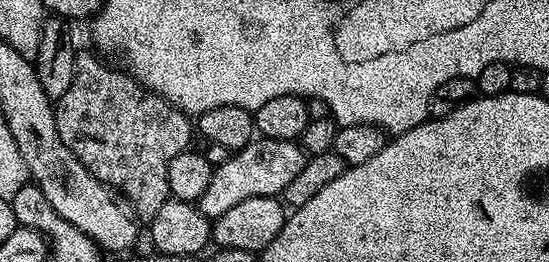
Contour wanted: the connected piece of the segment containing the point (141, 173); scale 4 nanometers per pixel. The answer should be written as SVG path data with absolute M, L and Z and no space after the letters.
M79 50L75 53L73 83L55 104L57 134L61 134L61 142L73 150L75 157L85 166L85 170L89 170L89 174L93 174L93 178L116 188L135 207L140 221L150 222L153 214L157 214L157 210L161 210L171 196L167 177L169 162L173 162L177 154L188 151L191 132L193 136L192 121L187 113L174 108L166 98L139 83L130 71L119 66L110 68L106 59L91 52Z

